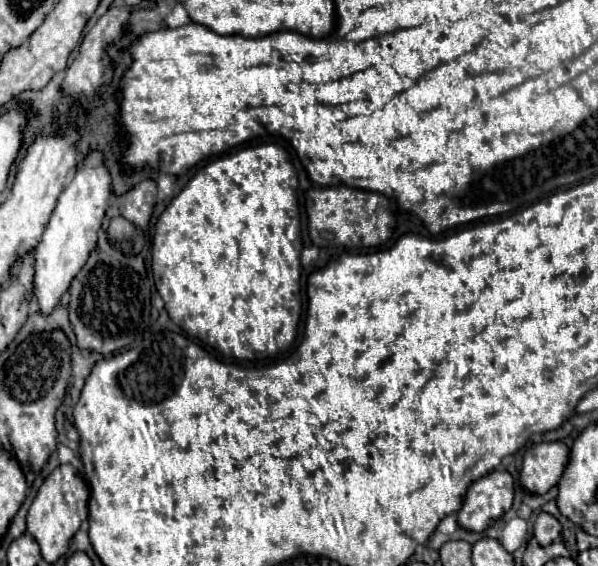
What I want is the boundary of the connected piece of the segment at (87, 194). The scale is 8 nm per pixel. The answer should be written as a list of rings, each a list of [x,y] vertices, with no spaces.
[[[90,151],[82,161],[82,165],[76,169],[72,181],[60,193],[56,209],[52,211],[52,217],[42,235],[42,241],[34,249],[36,251],[34,287],[40,311],[44,315],[48,315],[56,307],[64,291],[70,287],[72,279],[84,267],[90,251],[96,247],[98,229],[108,209],[110,195],[112,195],[112,177],[108,167],[104,165],[104,155],[100,151]]]

